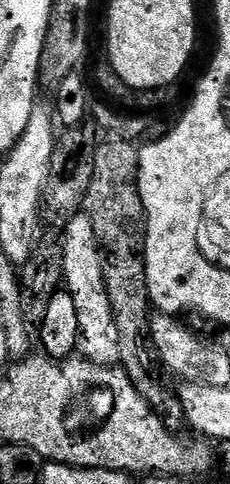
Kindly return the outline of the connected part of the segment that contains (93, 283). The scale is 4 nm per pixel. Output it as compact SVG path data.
M77 213L63 224L64 260L63 286L74 297L74 305L78 309L78 325L80 326L79 354L91 363L105 365L119 364L118 329L114 325L114 313L110 309L110 297L104 284L104 265L100 254L100 246L94 233L94 221L90 221L87 213Z

